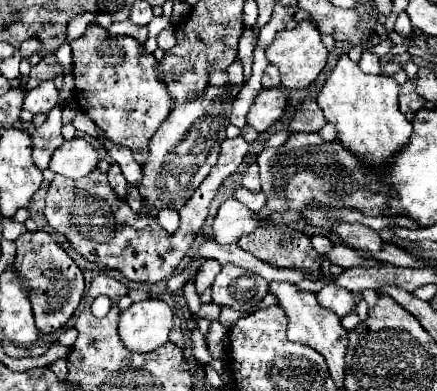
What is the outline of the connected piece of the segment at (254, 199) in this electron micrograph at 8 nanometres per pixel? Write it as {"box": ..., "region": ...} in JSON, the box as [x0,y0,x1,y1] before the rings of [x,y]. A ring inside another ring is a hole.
{"box":[234,188,266,210],"region":[[[236,188],[234,198],[240,200],[242,204],[246,204],[250,210],[260,210],[266,202],[266,196],[262,192],[250,192],[246,188]]]}

